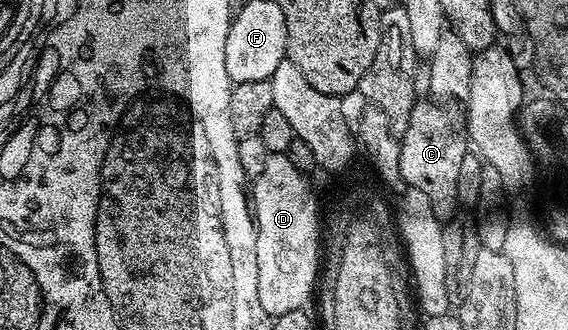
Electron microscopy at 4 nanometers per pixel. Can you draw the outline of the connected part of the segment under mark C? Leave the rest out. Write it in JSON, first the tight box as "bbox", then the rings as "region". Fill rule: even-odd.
{"bbox":[400,100,468,220],"region":[[[434,100],[415,101],[412,116],[400,134],[402,181],[409,189],[419,190],[428,196],[432,212],[436,212],[439,220],[455,217],[459,209],[460,164],[464,164],[464,156],[468,152],[468,138],[463,127],[459,123],[458,127],[446,110],[449,109],[445,105]]]}

